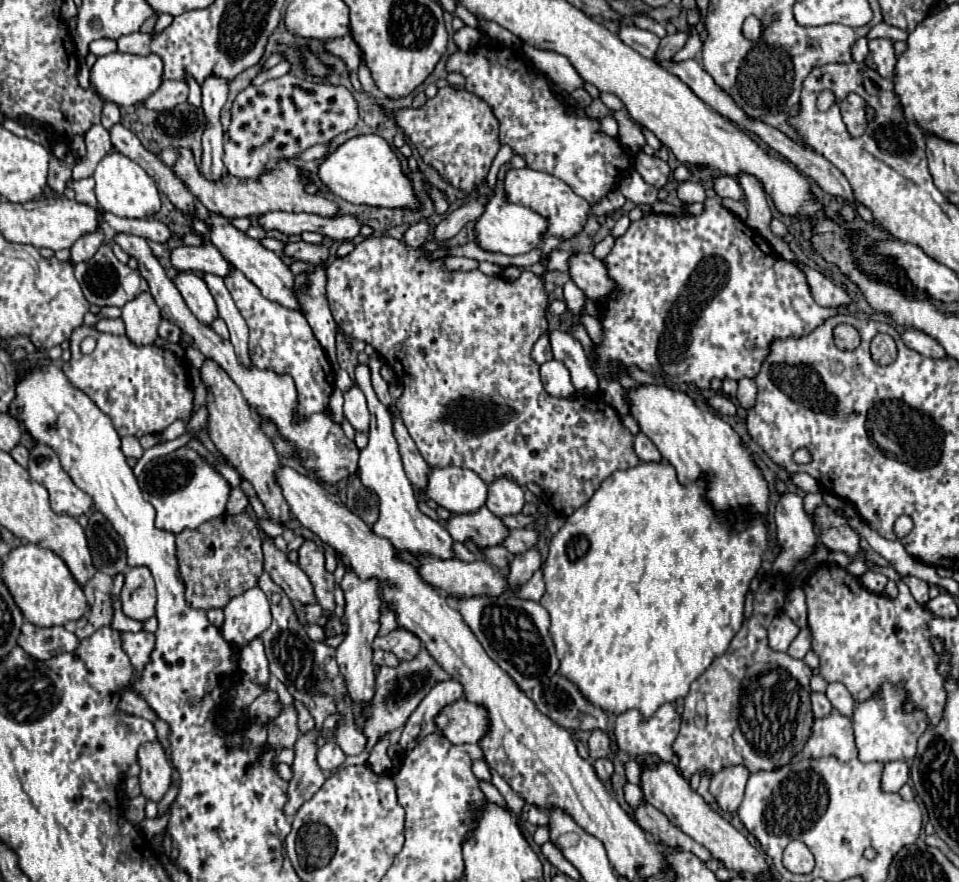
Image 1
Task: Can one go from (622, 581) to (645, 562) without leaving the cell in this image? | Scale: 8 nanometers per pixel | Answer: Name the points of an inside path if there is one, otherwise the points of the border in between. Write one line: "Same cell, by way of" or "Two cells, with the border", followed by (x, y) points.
Same cell, by way of (640, 566)

